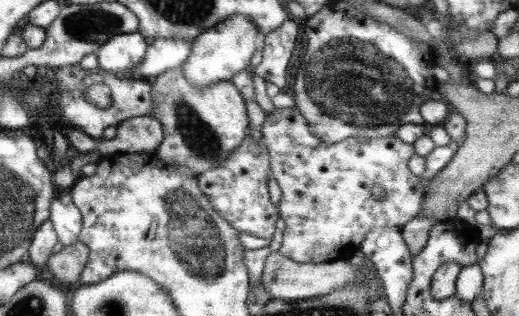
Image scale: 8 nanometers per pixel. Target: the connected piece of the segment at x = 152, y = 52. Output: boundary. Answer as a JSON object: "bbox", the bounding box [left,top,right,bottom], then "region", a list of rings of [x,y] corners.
{"bbox":[116,37,191,80],"region":[[[155,37],[154,40],[144,49],[144,57],[138,67],[116,73],[116,77],[134,77],[141,75],[145,80],[151,80],[153,76],[172,68],[178,68],[180,63],[190,53],[191,40],[188,38],[163,38]]]}

